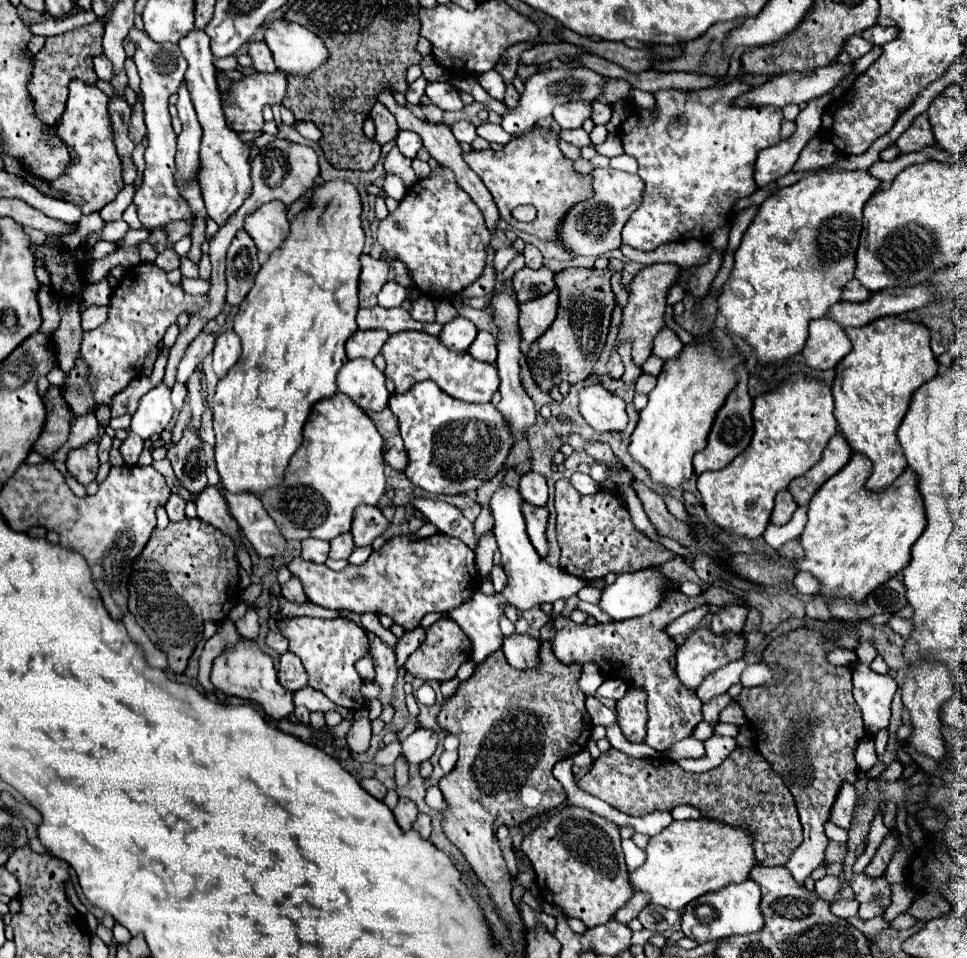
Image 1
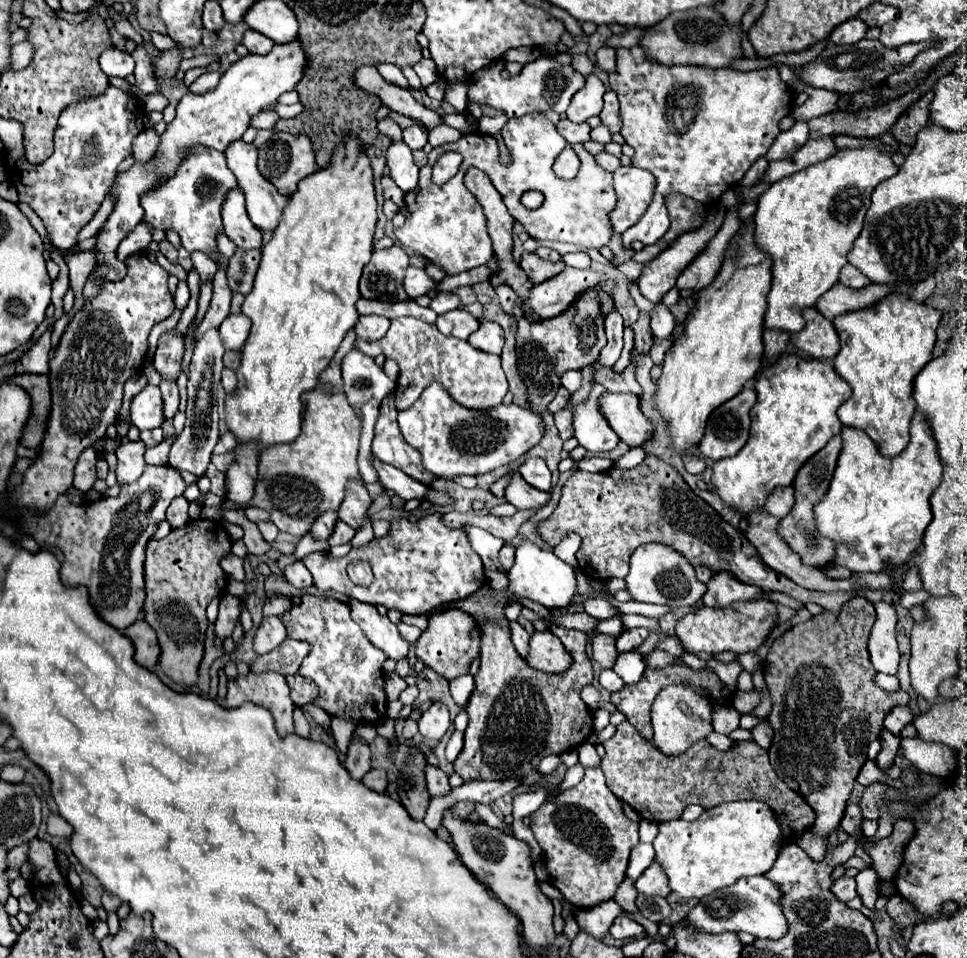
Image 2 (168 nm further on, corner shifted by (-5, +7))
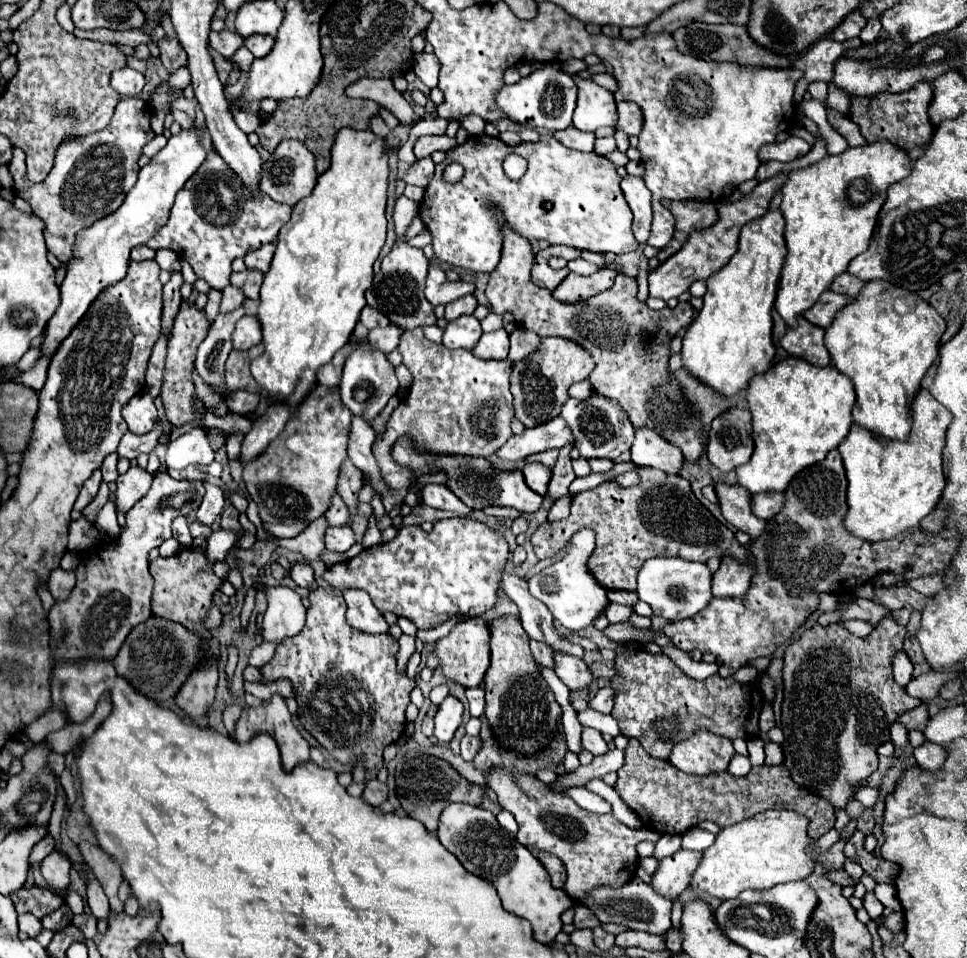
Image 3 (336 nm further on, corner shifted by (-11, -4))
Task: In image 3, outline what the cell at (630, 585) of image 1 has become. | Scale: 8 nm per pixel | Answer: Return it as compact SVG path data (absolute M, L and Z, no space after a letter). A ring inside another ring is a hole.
M650 558L644 562L638 574L638 596L640 600L648 602L654 614L664 616L670 622L690 618L706 608L712 600L710 596L710 580L712 572L706 564L700 562L686 562L682 558Z

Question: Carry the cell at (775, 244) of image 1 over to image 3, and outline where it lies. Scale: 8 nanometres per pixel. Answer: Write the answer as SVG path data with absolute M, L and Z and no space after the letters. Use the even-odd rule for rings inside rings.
M878 140L878 144L846 148L838 156L824 156L788 174L780 206L786 218L784 238L788 254L774 304L788 326L794 326L796 316L812 308L818 296L828 290L834 276L846 272L846 264L868 248L888 186L906 178L910 170L912 160L908 152L894 148L888 140Z

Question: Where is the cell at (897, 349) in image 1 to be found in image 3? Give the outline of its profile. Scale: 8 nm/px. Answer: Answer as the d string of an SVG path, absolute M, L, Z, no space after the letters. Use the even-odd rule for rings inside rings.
M870 280L862 286L862 292L850 304L846 304L842 312L838 312L830 328L826 328L824 336L832 364L854 382L856 406L852 410L852 416L856 424L884 438L908 438L912 426L912 414L908 408L912 406L912 396L918 392L926 370L938 358L938 342L944 330L946 322L942 320L942 316L926 300L922 300L918 293L892 286L884 280Z

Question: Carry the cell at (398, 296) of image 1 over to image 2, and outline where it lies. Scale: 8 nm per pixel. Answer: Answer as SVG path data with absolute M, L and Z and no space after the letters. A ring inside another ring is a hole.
M406 269L404 291L408 291L410 299L426 295L430 289L436 289L436 283L424 273L424 269Z

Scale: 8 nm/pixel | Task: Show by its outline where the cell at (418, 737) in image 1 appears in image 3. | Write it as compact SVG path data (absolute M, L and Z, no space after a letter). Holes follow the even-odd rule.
M448 694L446 700L438 706L438 712L436 712L436 728L434 728L434 736L438 738L440 744L448 744L458 728L458 724L462 722L462 702Z

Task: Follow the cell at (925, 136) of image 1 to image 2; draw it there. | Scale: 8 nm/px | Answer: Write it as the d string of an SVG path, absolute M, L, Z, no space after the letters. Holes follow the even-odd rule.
M928 91L926 95L922 95L922 97L920 97L916 103L912 103L912 105L908 107L908 111L894 123L894 127L892 127L890 133L892 133L892 137L894 137L896 141L906 143L906 145L914 145L918 131L924 129L924 127L928 125L928 121L930 121L930 117L928 117L928 105L930 105L932 97L934 97L932 91Z

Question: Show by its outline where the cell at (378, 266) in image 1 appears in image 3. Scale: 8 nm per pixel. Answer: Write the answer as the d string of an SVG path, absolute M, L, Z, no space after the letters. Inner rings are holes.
M420 216L412 220L406 234L394 244L394 248L386 254L382 260L382 276L374 280L374 284L366 290L366 302L372 308L378 308L392 324L396 324L402 330L414 330L422 326L434 326L434 306L424 296L426 286L426 272L428 272L428 260L420 248L414 248L408 244L410 238L418 236L424 230L424 222Z

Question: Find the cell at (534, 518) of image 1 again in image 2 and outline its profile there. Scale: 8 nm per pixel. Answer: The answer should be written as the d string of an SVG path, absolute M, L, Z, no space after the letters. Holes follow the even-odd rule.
M518 473L512 477L512 481L506 487L506 501L512 503L516 509L542 509L550 501L550 493L532 489Z

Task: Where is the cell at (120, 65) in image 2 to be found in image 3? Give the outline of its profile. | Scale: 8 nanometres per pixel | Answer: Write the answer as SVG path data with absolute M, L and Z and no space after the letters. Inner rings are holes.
M122 68L122 70L116 70L114 74L112 74L112 86L114 86L114 90L118 92L118 94L122 94L122 96L126 96L126 98L134 98L134 96L138 96L140 92L142 92L142 88L144 88L144 74L140 74L140 72L136 72L136 70L132 70L132 68Z

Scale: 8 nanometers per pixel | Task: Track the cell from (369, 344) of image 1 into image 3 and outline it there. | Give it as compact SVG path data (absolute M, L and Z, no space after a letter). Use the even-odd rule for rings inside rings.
M396 326L372 328L372 330L368 332L368 342L370 342L374 348L378 348L380 352L388 354L388 352L392 352L392 350L398 346L400 336L402 336L402 330L396 328Z

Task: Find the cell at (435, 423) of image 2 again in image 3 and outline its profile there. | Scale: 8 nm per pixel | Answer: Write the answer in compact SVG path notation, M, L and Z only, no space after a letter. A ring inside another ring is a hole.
M556 416L554 420L550 420L546 424L524 430L522 436L512 436L496 454L504 460L516 462L516 460L524 460L530 454L544 452L550 448L560 450L572 442L574 442L574 436L572 436L566 420Z

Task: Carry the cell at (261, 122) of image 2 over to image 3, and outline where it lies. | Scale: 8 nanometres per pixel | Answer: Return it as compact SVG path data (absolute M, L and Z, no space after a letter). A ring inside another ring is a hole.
M248 110L246 112L232 112L232 116L234 116L238 128L242 132L246 132L246 134L254 132L258 128L258 124L260 124L260 116L254 114L254 112L248 112Z

